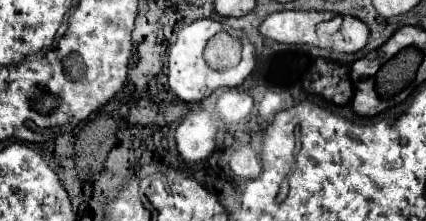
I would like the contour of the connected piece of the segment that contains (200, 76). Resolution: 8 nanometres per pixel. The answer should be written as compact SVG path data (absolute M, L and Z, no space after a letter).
M201 18L195 20L191 24L187 24L181 32L177 42L169 48L169 86L171 90L183 100L183 102L199 102L203 98L207 98L211 92L215 92L217 88L235 88L241 86L243 80L251 74L251 70L255 68L255 46L245 40L243 44L243 58L237 66L229 68L229 70L213 70L205 60L203 60L203 48L207 46L209 38L215 36L217 32L221 32L221 26L225 26L223 22L211 20L211 18Z

